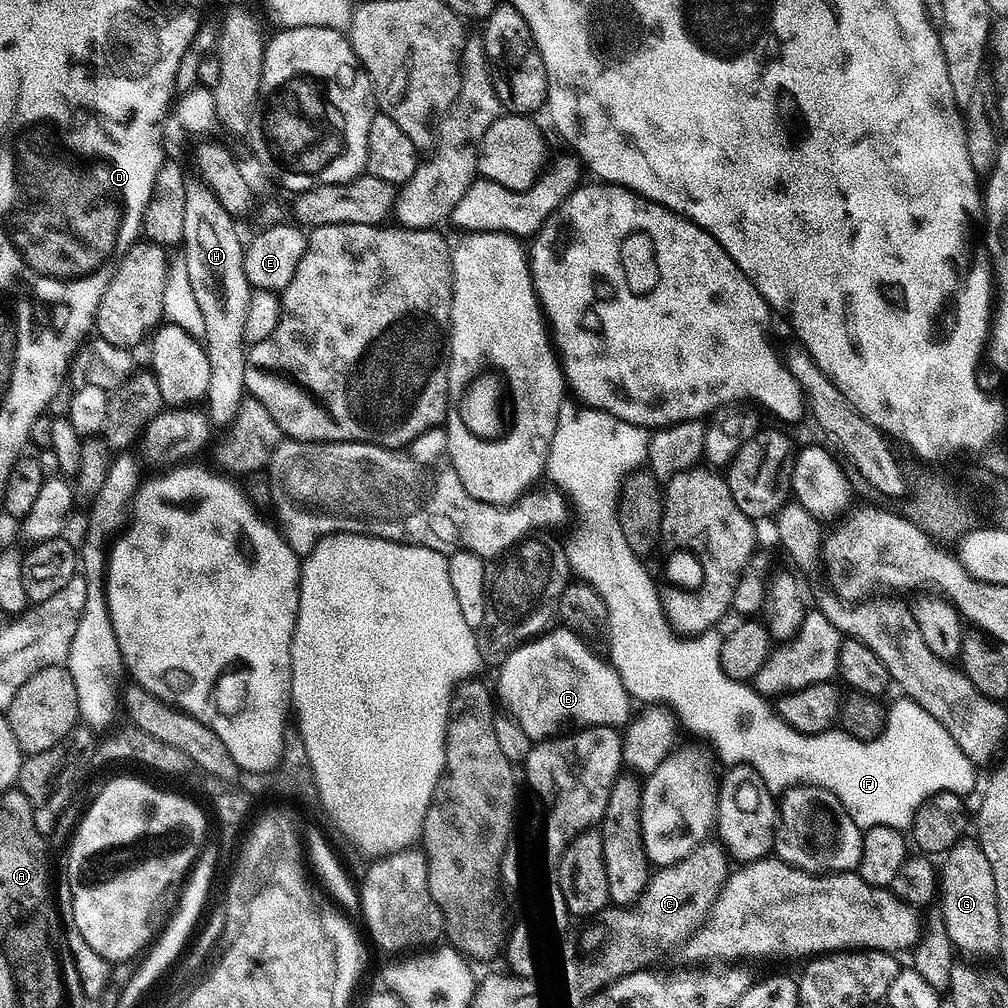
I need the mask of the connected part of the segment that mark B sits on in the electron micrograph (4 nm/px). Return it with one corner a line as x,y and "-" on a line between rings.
556,626
521,644
504,659
503,664
499,665
500,677
496,680
496,688
494,684
499,707
505,708
503,711
533,742
551,740
553,736
561,735
569,726
580,728
597,728
603,724
624,726
633,715
634,701
629,696
626,686
622,686
622,678
618,678
615,668
603,655
595,656
587,647
591,648
575,632
563,626

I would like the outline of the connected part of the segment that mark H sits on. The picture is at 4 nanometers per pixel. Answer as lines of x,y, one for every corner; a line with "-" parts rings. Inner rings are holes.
207,183
189,187
186,194
186,230
182,255
186,258
186,270
190,270
190,286
194,289
194,299
202,309
206,330
202,343
206,354
212,359
212,384
208,388
206,404
212,407
210,416
213,421
231,421
246,398
244,370
248,367
244,327
246,310
252,297
244,273
245,241
240,241
237,221
231,216
219,197
-
224,364
224,372
220,369
-
216,419
216,420
215,420

